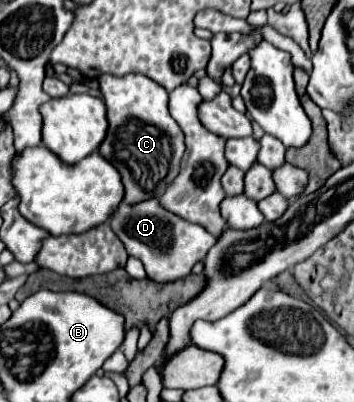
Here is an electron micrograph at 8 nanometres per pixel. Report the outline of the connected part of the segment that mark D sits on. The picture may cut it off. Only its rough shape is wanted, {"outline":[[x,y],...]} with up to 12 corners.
{"outline":[[159,199],[121,201],[109,225],[159,283],[215,245]]}

